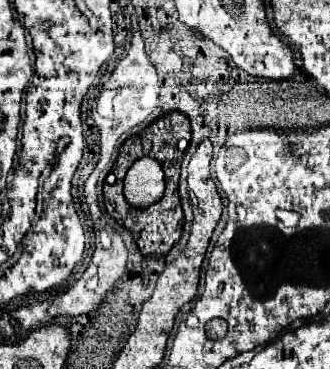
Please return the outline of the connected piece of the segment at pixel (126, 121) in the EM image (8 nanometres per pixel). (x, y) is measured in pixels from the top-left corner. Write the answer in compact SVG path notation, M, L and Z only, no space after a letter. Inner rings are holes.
M132 16L132 40L128 54L118 62L110 80L102 86L92 118L100 132L100 162L114 162L120 146L132 136L142 132L148 126L150 116L158 108L160 102L160 82L156 74L156 66L150 62L148 52L138 26L138 18ZM108 158L108 160L106 160Z

